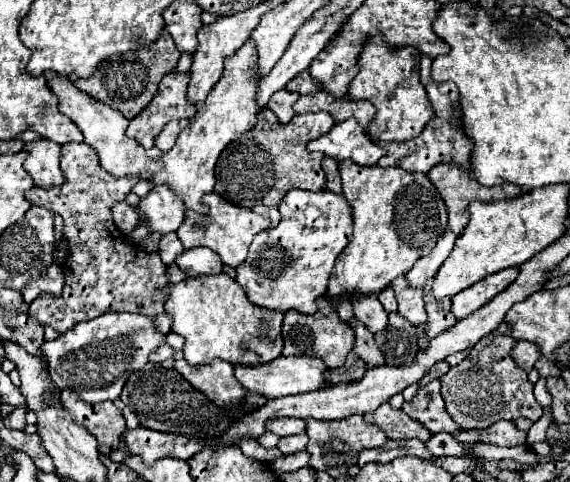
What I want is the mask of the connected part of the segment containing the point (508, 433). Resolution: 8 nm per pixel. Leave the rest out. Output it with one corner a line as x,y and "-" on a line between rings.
497,421
495,425
483,431
461,431
453,433
453,437
471,449
475,443
491,443
502,447
514,447
527,443
527,433
519,431
513,421

